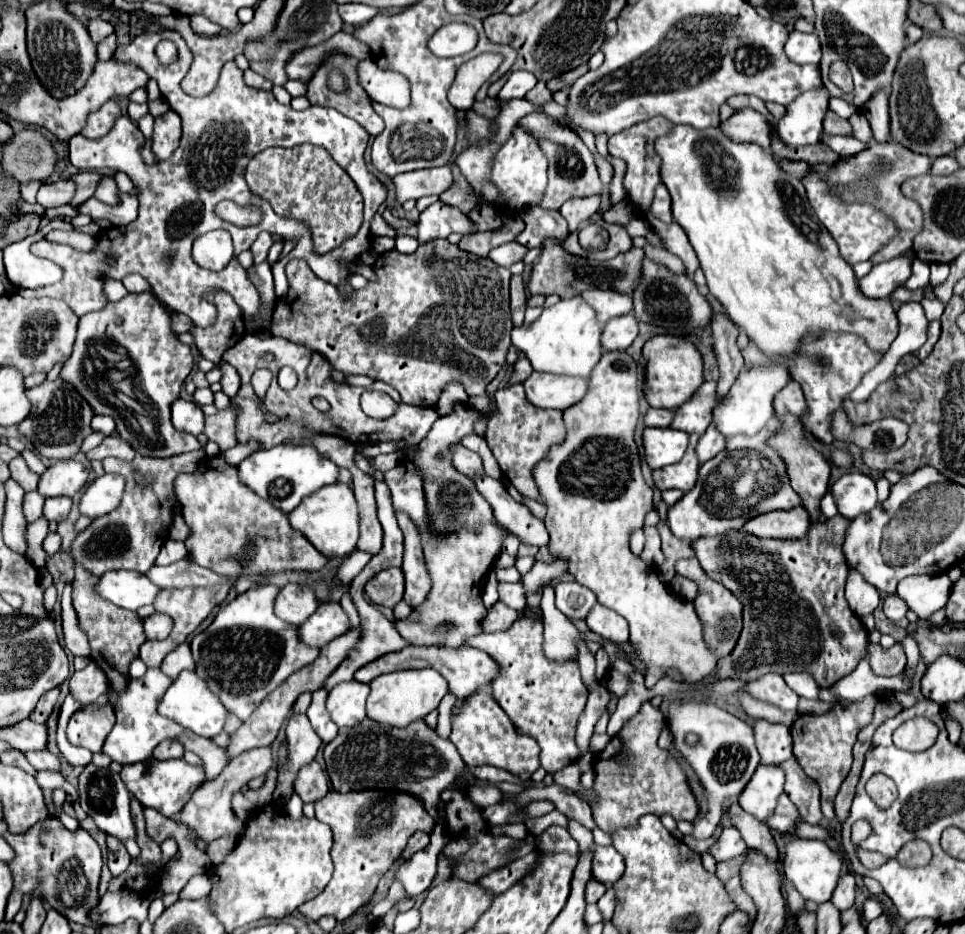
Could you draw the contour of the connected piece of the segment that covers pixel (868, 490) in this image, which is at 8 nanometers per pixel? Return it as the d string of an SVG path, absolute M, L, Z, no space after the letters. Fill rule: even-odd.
M845 471L833 483L831 493L839 499L839 513L849 519L871 511L879 503L875 481L859 471Z

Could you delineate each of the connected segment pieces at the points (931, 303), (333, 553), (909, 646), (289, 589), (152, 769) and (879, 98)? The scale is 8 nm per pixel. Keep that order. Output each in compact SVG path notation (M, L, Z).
M923 299L921 305L923 305L923 309L925 309L925 317L927 317L929 321L939 319L939 317L943 315L943 309L945 309L943 303L941 303L939 299Z
M333 483L311 493L295 511L289 513L289 519L293 529L301 531L325 557L347 557L357 547L359 511L355 495L345 483Z
M910 635L905 636L900 644L903 647L907 658L905 673L907 673L907 677L912 677L920 658L918 644Z
M297 583L285 585L275 601L275 613L279 615L279 619L295 625L307 621L317 607L319 599L315 591L309 585L297 585Z
M145 759L133 765L125 765L121 771L121 779L125 781L127 789L139 799L143 807L153 807L165 817L177 817L179 811L189 801L191 793L205 783L205 769L199 765L191 765L185 759Z
M875 95L867 107L863 107L863 113L871 125L873 139L877 143L889 143L891 141L891 129L889 129L889 113L887 113L887 95Z

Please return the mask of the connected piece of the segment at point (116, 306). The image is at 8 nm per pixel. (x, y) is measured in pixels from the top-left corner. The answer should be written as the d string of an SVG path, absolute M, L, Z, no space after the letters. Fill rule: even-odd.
M143 291L129 293L117 303L105 303L101 311L87 313L79 319L73 355L65 361L61 379L75 385L97 415L113 417L119 435L131 443L137 453L147 457L171 457L203 449L195 435L175 429L169 415L171 403L179 399L193 365L195 357L191 347L181 343L171 329L171 311L167 311L153 291ZM117 347L127 349L127 353L117 353ZM135 391L143 391L149 401L123 403L111 397L117 393L133 397Z

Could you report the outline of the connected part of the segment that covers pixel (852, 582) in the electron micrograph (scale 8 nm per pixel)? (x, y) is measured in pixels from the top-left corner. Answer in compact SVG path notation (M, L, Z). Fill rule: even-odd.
M849 567L849 577L845 585L845 598L848 604L851 605L852 611L855 611L859 617L873 613L873 609L877 607L880 601L880 593L863 579L863 575Z

